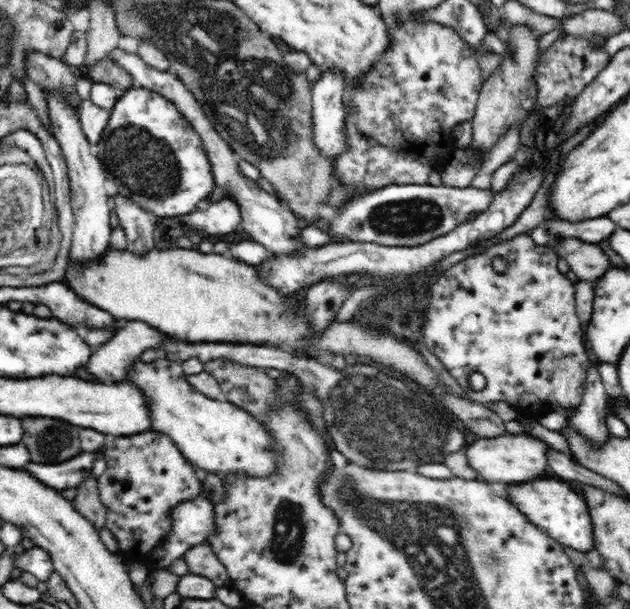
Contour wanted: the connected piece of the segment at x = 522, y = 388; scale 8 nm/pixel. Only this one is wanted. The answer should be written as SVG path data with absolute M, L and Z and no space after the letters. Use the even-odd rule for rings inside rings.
M522 234L510 239L510 241L492 245L483 252L474 254L474 256L468 257L464 261L460 261L460 263L456 263L456 265L446 270L440 279L430 284L428 291L430 296L428 298L428 307L425 310L425 322L421 327L422 341L426 344L426 348L430 349L430 353L434 353L440 359L442 365L444 365L450 375L461 385L470 400L484 405L505 401L510 407L518 408L526 417L534 418L535 420L541 415L546 415L548 412L558 412L564 408L575 408L582 401L585 390L586 372L594 359L584 339L582 322L575 310L575 284L569 281L557 269L559 259L558 255L551 250L549 245L536 245L530 235ZM495 257L506 260L508 269L505 273L497 273L494 271L492 262ZM474 371L482 373L486 378L486 385L480 391L475 391L468 384L468 375Z

